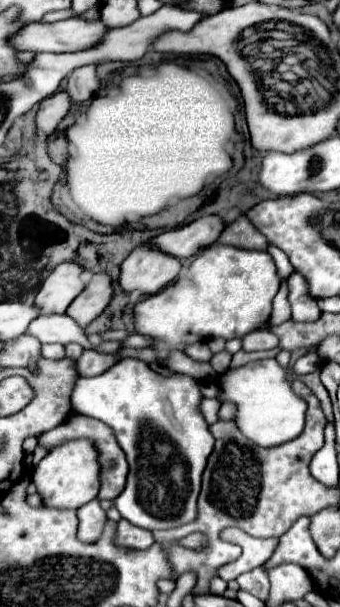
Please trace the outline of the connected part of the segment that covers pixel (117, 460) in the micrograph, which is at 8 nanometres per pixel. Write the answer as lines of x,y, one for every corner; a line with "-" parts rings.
70,409
68,411
68,419
64,423
60,423
52,431
46,431
42,437
38,437
38,445
46,447
50,451
50,449
54,449
54,447
58,447
62,443
74,441
74,439
88,439
96,447
96,451
98,451
98,465
100,465
100,491
98,491
98,499
116,499
120,495
120,489
124,489
126,475
128,475
128,463
126,463
124,451
120,449
120,445
114,439
112,429
108,429
102,421
96,421
92,417
80,415
74,409

